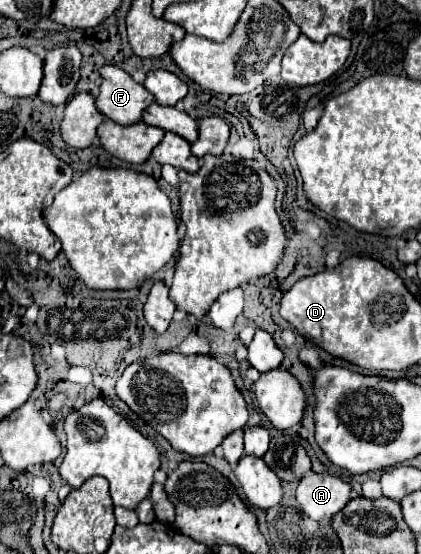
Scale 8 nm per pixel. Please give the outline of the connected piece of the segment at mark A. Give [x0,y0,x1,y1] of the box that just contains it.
[296,473,350,519]

